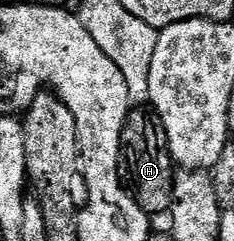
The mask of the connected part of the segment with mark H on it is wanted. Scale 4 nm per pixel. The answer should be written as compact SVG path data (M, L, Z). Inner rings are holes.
M134 108L126 116L122 129L122 157L120 177L136 204L145 214L165 215L174 202L174 176L176 163L170 155L168 136L164 132L162 117L152 108Z

